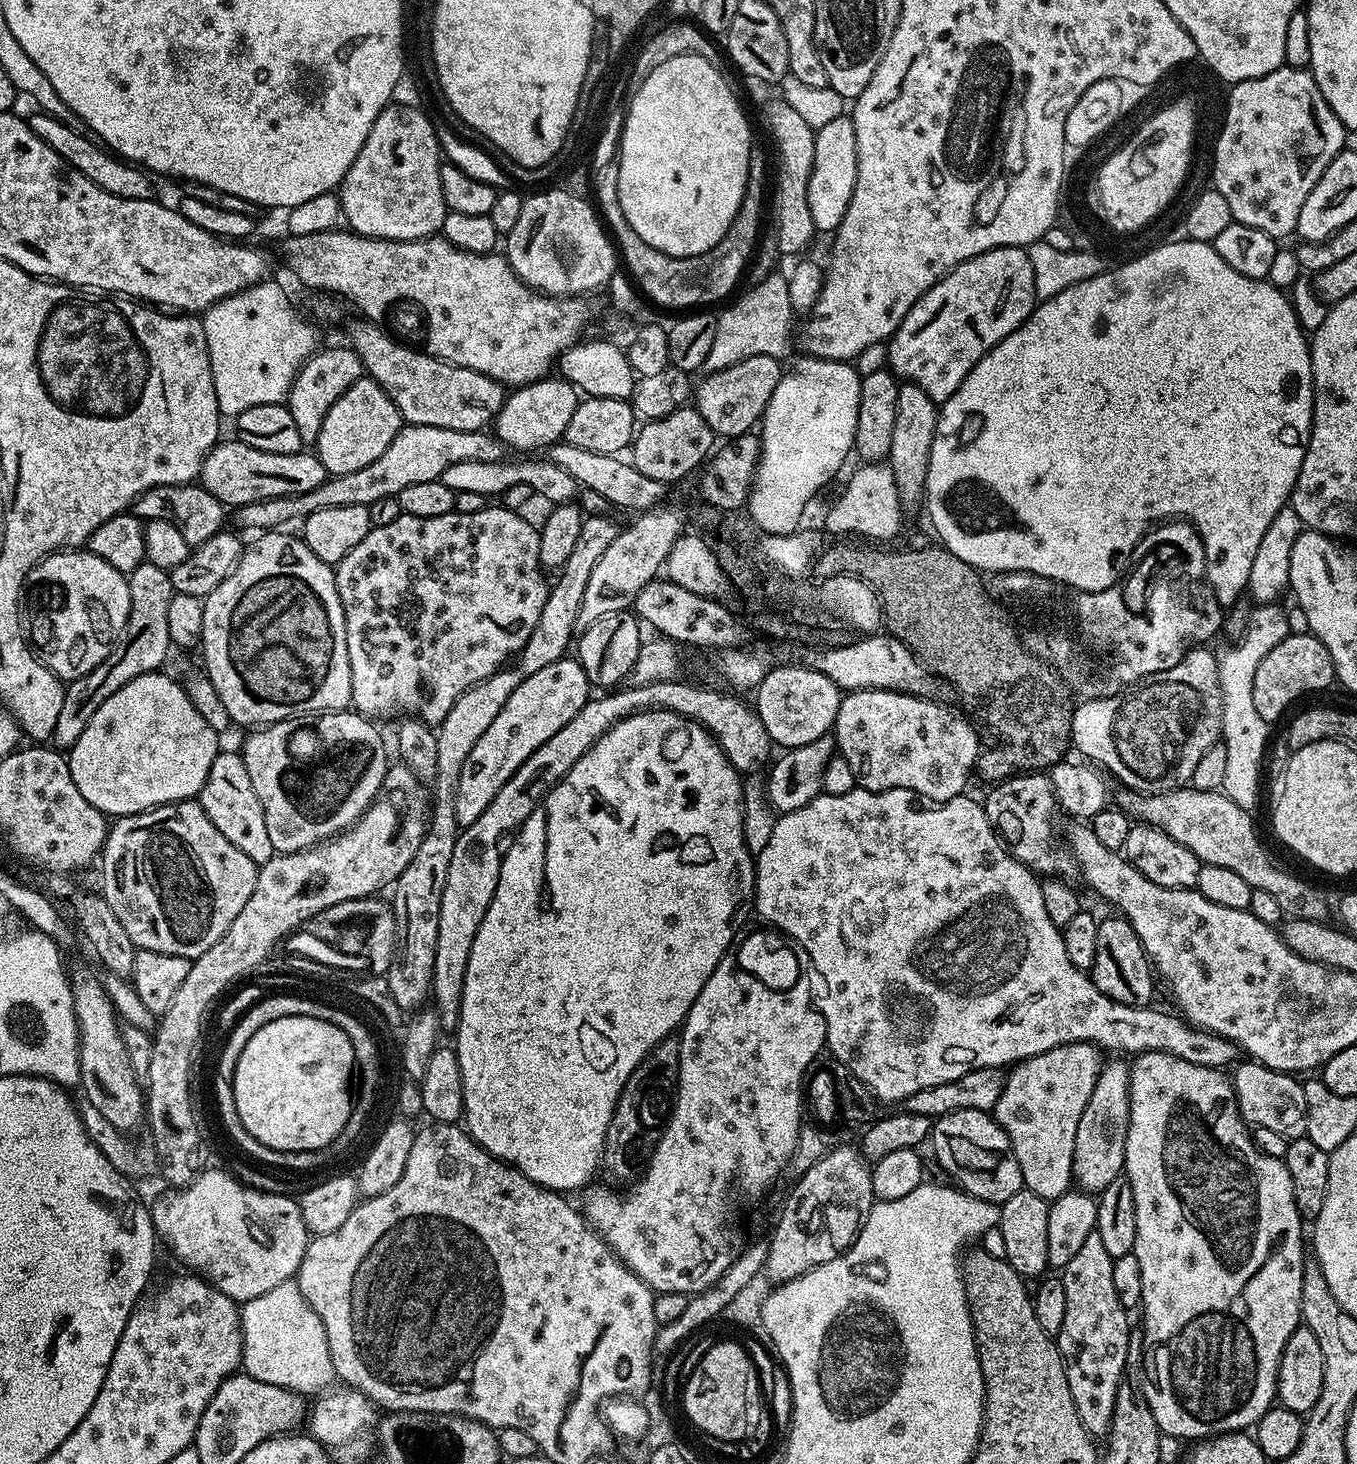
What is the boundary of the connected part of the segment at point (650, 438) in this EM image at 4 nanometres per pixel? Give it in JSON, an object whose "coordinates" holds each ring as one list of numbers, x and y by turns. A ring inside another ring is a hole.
{"coordinates":[[680,407,672,414,639,425,630,445,630,462,642,470,646,478,654,478,665,486,672,486,675,480,684,480,692,471,695,473,711,457,714,451,712,440,714,434,710,426,706,426,706,418,702,418,695,407]]}

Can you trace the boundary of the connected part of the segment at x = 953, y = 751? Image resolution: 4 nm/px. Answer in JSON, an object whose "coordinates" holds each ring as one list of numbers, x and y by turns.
{"coordinates":[[870,688,867,690,852,690,841,699,836,715,836,726,834,729,834,744,838,749,838,755,846,758,850,762,850,770,854,770,854,778,859,787,871,792,885,792,895,788,905,788,910,790,917,797,925,796,928,802,943,802,953,800,956,796,965,791,968,784,968,775,973,775,976,761,982,751,980,740,976,737,976,732,955,712,952,708,947,708,944,704,939,704,936,700,923,700,925,697,911,692,889,692,887,688]]}

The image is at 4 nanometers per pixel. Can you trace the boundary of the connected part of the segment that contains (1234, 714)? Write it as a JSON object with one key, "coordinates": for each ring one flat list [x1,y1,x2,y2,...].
{"coordinates":[[1279,603,1262,604,1253,607,1252,617,1244,628,1244,637,1233,648,1228,648,1218,656,1218,686,1222,690,1222,743,1226,748,1226,774,1222,791,1229,796,1235,804,1242,806,1242,810,1251,813,1254,806,1260,800,1260,767,1264,764,1264,747,1268,744,1269,721,1258,714,1254,706,1254,674,1258,674,1258,666,1262,666,1262,658,1278,646,1290,634,1288,628,1288,616,1280,609]]}

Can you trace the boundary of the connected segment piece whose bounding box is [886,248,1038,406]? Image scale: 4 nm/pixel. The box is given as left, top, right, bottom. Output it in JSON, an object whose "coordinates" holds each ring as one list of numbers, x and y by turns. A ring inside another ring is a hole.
{"coordinates":[[995,248,986,250,956,268,951,268,902,318,900,328,887,341,887,367,893,376,904,382,918,385,938,406,944,404,962,386,966,374,1002,338,1013,330,1032,313,1038,299,1035,292,1035,272,1024,248]]}

